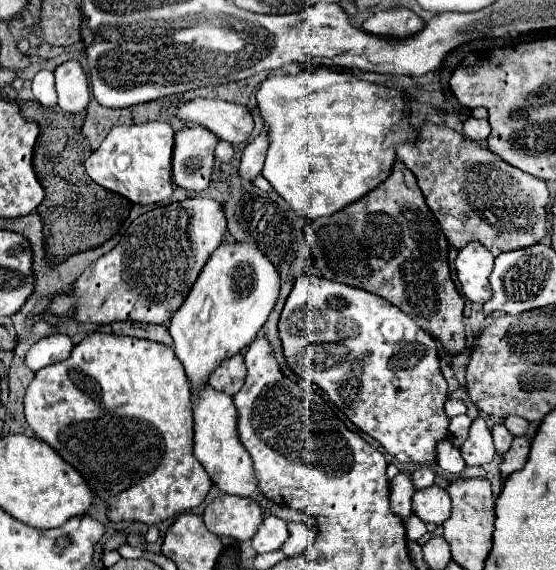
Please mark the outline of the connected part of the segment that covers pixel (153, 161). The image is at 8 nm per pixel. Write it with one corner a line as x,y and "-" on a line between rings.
163,121
113,127
109,135
103,139
101,147
89,155
89,159
85,161
85,169
97,185
113,193
119,193
133,203
139,205
163,203
173,193
171,183
173,135
175,131
171,129
171,125

